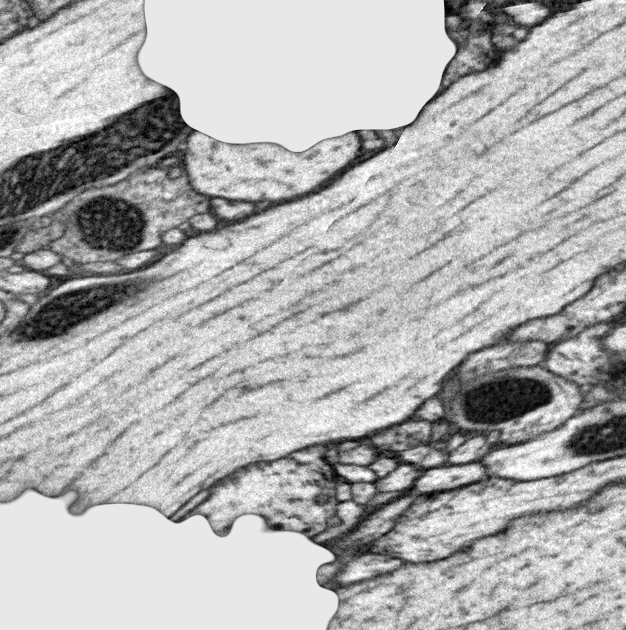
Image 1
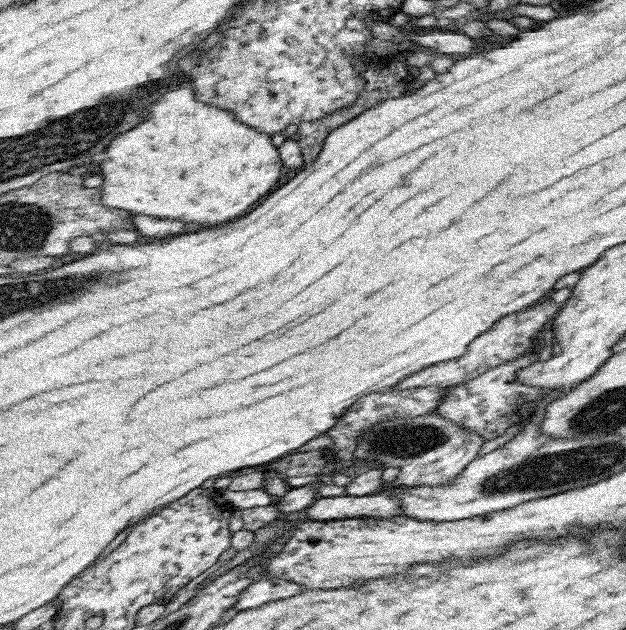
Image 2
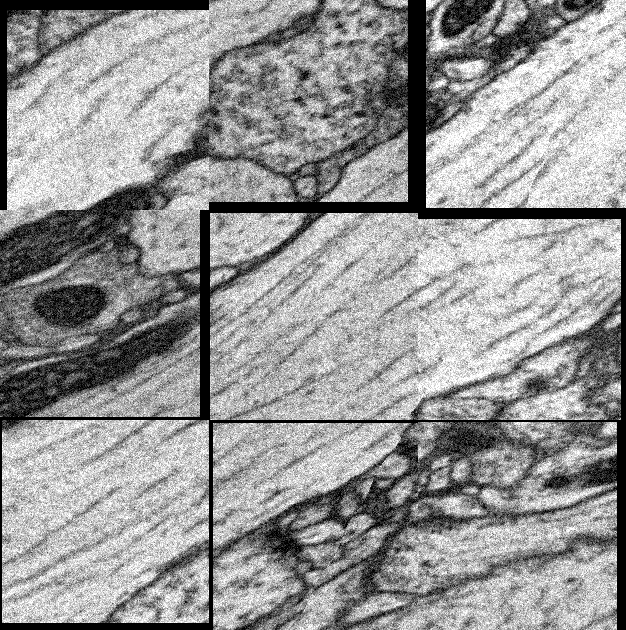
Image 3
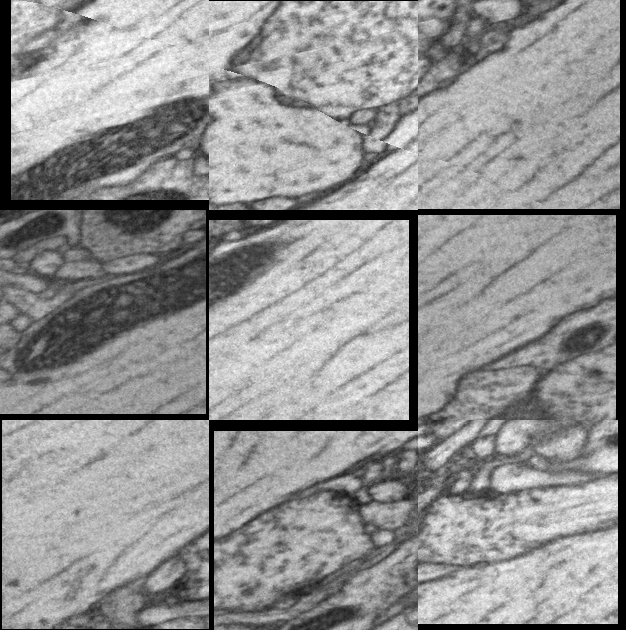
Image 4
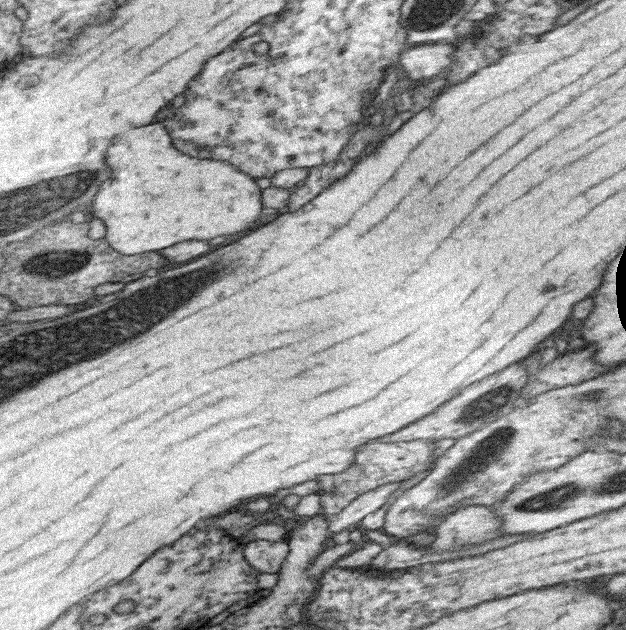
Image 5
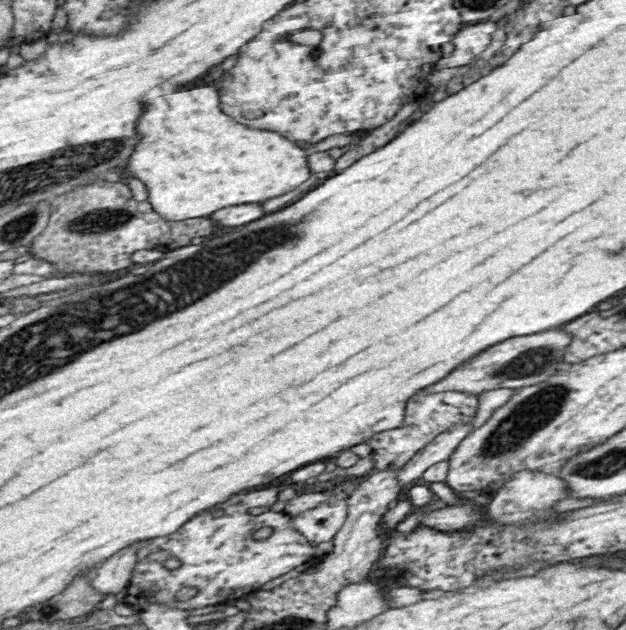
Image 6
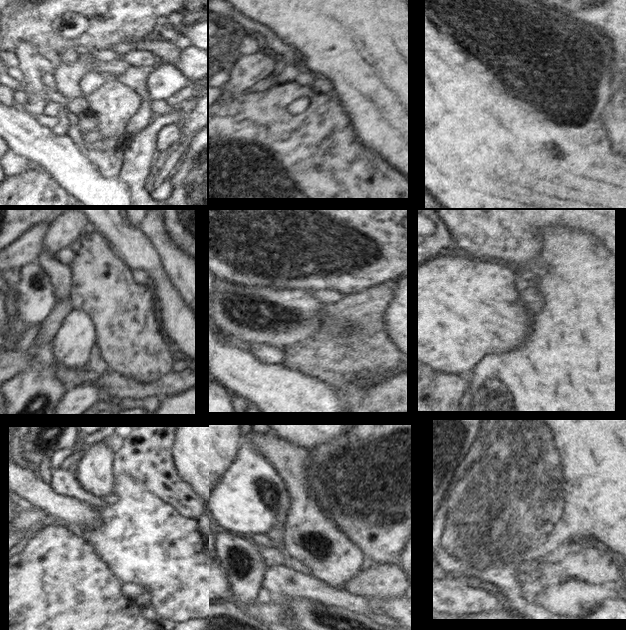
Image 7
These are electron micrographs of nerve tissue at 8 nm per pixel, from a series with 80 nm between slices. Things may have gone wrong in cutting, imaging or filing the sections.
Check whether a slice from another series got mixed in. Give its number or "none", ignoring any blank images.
7

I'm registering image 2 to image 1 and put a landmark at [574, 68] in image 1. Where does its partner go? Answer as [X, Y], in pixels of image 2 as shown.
[498, 105]

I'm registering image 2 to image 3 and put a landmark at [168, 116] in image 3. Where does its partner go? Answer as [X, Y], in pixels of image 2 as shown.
[151, 46]

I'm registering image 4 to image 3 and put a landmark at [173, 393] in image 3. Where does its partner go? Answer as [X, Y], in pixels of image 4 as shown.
[232, 340]

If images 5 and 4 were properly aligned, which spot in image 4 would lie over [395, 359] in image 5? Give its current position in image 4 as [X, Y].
[485, 285]

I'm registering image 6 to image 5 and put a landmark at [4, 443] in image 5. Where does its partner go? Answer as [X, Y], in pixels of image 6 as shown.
[38, 412]

